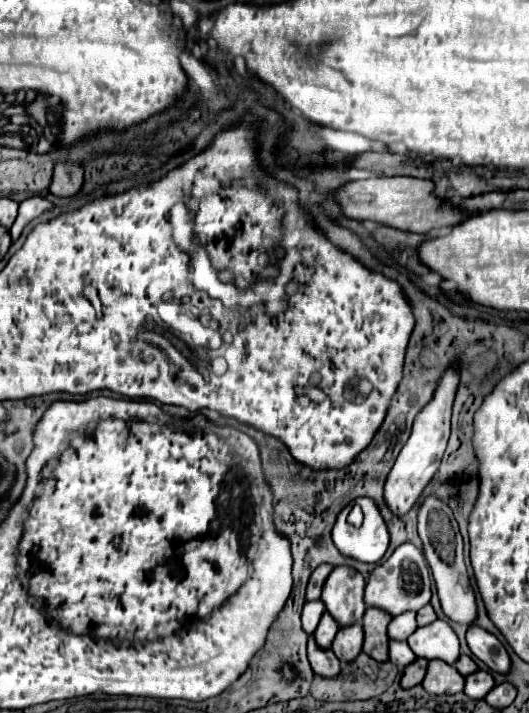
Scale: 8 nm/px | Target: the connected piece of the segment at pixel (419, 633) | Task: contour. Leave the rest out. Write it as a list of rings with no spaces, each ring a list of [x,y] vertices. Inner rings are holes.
[[[435,620],[429,626],[417,628],[407,638],[407,644],[419,658],[437,658],[447,664],[455,664],[455,660],[459,658],[459,640],[451,626],[443,620]]]

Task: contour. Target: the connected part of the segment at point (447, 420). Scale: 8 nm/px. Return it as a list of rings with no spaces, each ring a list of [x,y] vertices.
[[[453,362],[445,372],[443,378],[439,378],[439,384],[435,388],[435,396],[431,398],[431,402],[415,416],[413,422],[413,432],[407,440],[407,444],[403,446],[393,470],[389,472],[389,478],[385,482],[385,500],[389,504],[389,508],[395,514],[405,514],[407,510],[411,510],[411,506],[419,500],[423,488],[429,484],[429,480],[433,478],[433,474],[439,468],[439,462],[443,458],[447,440],[449,440],[449,424],[451,424],[451,408],[453,408],[453,400],[455,400],[455,392],[457,392],[457,384],[459,384],[459,366],[457,362]]]

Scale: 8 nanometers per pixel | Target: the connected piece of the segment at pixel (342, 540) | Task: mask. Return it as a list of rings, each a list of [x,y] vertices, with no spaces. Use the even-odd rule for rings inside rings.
[[[357,498],[355,502],[363,510],[363,524],[349,524],[347,518],[354,506],[349,504],[337,516],[333,526],[333,542],[345,556],[361,562],[379,562],[389,546],[387,524],[371,498]]]

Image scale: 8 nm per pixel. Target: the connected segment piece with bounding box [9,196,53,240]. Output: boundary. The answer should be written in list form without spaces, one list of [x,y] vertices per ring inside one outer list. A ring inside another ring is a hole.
[[[29,196],[29,198],[25,198],[21,204],[19,204],[19,216],[17,216],[17,220],[13,222],[13,226],[11,226],[11,238],[13,240],[17,240],[19,238],[19,234],[21,234],[21,230],[33,220],[33,218],[37,218],[41,212],[45,212],[45,210],[49,210],[53,204],[47,200],[47,198],[43,198],[43,196]]]

